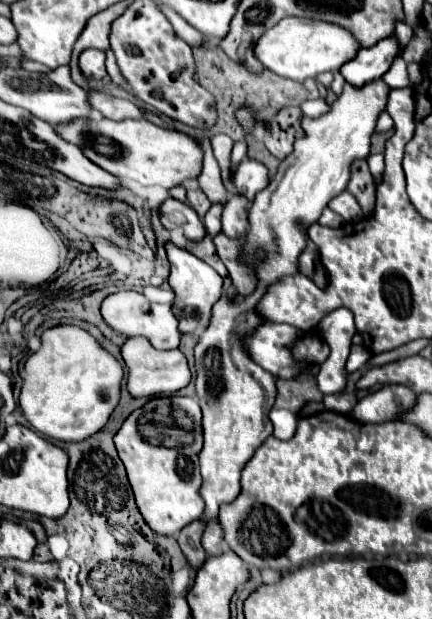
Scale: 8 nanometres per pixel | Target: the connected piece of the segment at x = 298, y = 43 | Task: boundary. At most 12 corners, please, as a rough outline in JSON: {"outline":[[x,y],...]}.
{"outline":[[285,17],[253,53],[271,73],[305,81],[353,59],[349,31]]}

